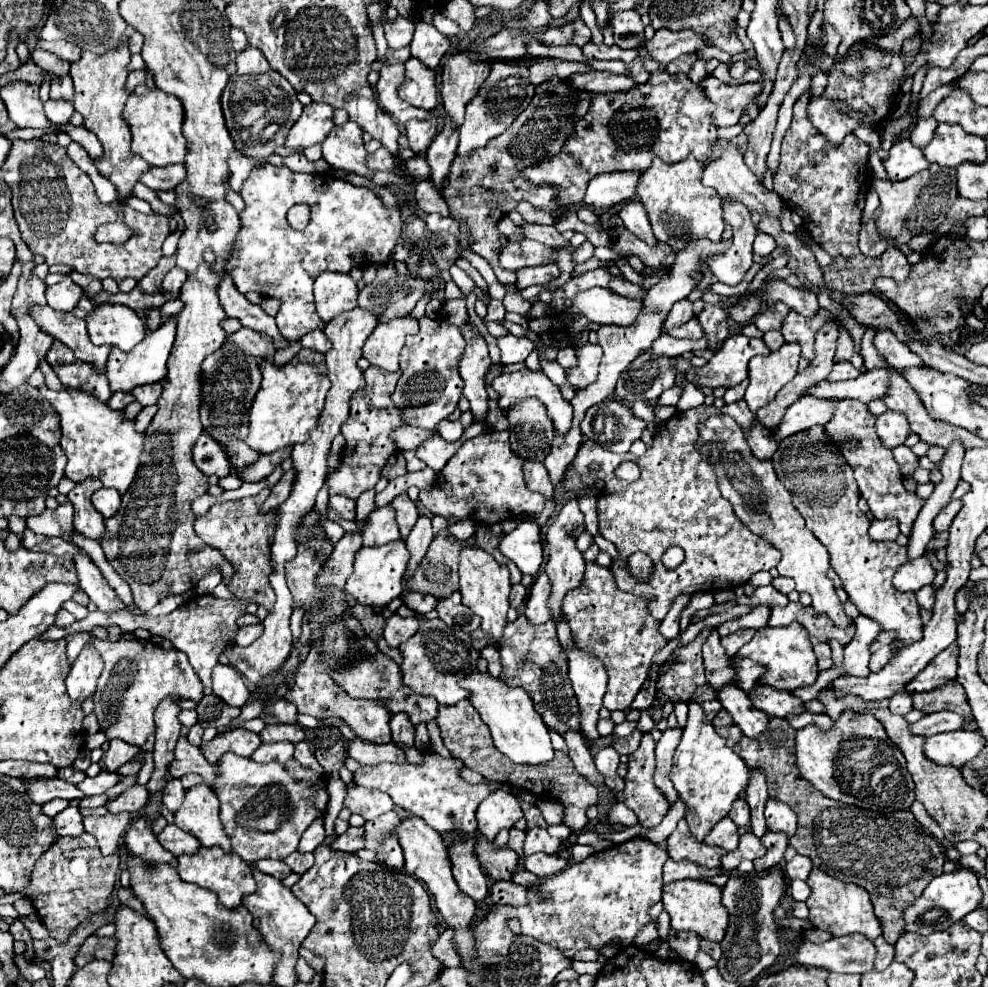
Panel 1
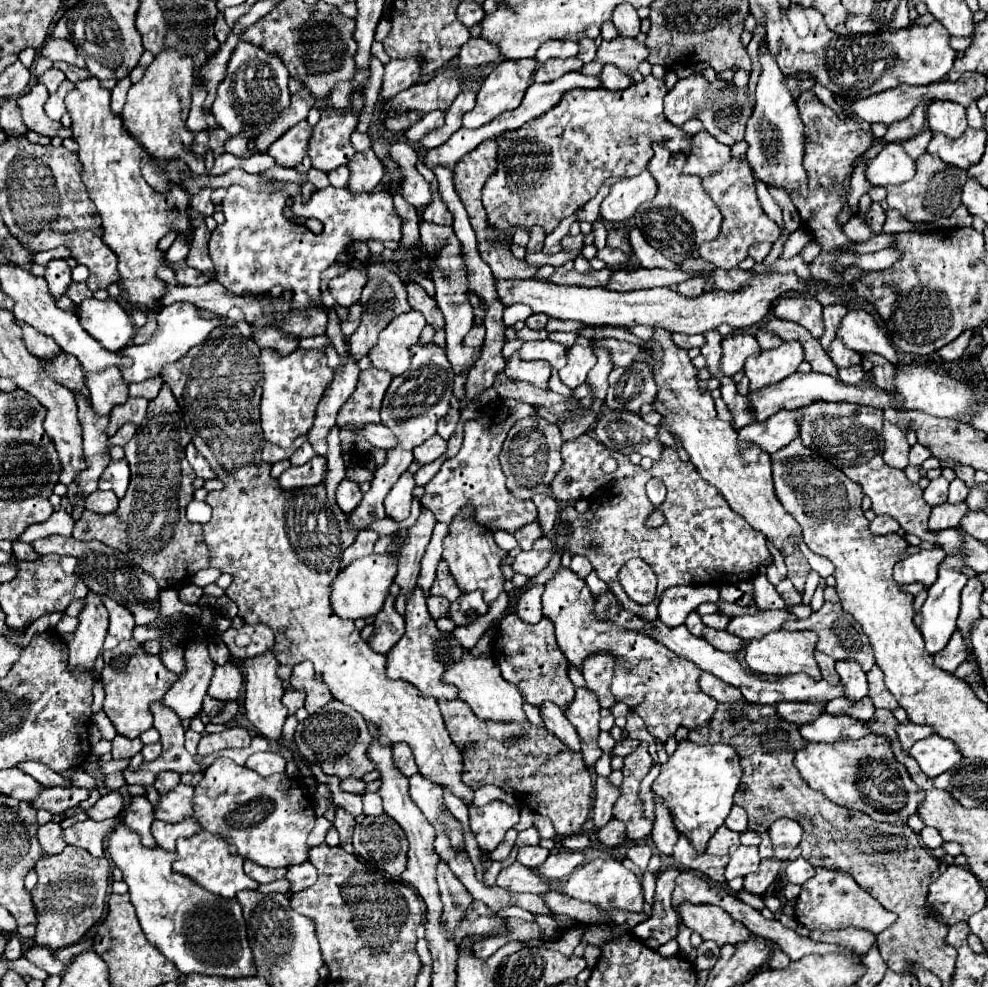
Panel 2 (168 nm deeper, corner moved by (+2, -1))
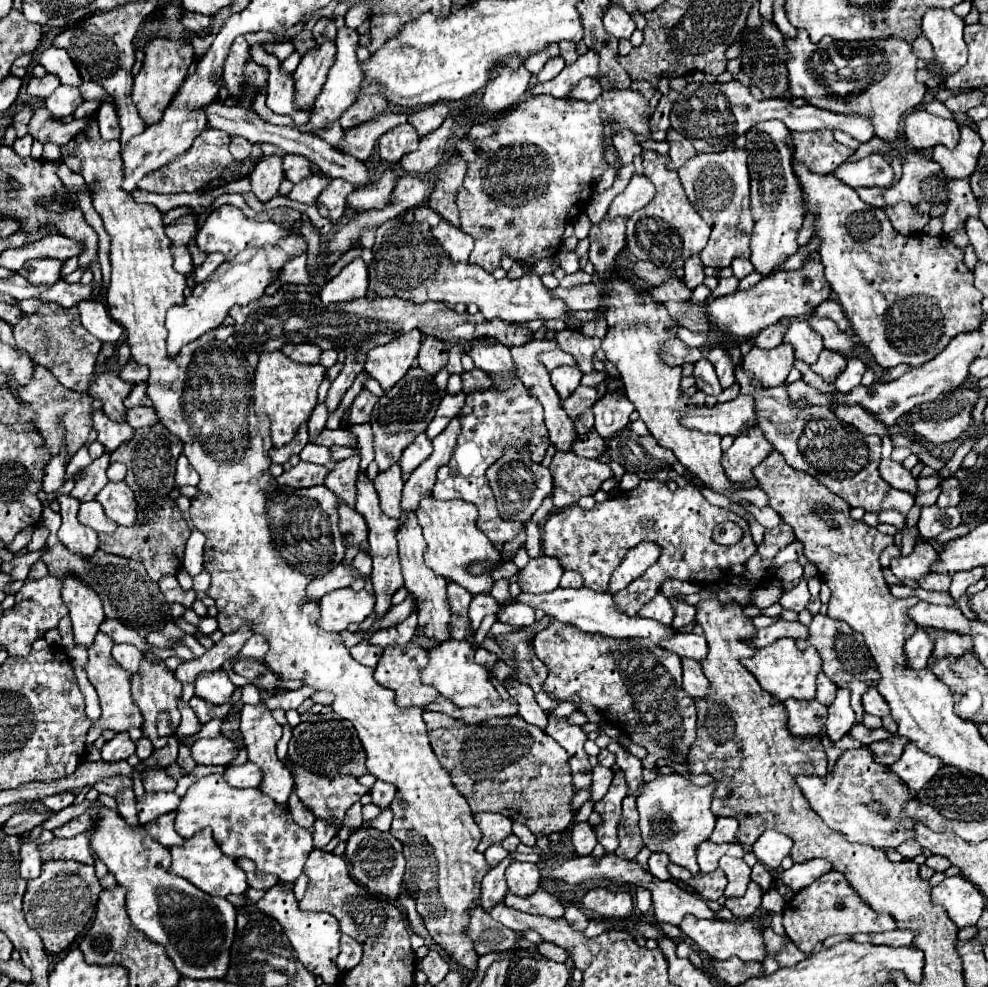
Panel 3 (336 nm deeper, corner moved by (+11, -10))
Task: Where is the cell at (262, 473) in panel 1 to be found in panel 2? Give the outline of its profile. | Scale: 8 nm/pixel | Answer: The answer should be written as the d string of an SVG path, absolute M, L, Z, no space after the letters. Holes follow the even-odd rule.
M301 436L301 438L295 440L295 442L291 444L291 448L287 448L287 450L283 450L283 448L279 448L279 446L275 446L275 444L265 444L265 448L263 448L263 460L269 462L269 464L275 464L275 462L279 462L279 460L283 460L283 458L289 458L305 440L307 440L307 436Z

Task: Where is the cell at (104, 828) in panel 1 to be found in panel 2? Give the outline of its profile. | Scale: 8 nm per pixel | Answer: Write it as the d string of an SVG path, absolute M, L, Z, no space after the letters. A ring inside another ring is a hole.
M83 820L83 822L77 822L69 828L65 828L63 838L67 844L79 846L79 848L87 850L91 856L101 858L105 854L103 842L109 836L109 832L115 828L115 824L117 824L117 820L103 820L103 822Z

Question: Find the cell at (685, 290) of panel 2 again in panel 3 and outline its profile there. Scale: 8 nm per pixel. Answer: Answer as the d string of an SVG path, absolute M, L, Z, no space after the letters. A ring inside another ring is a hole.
M692 255L692 257L684 263L684 277L682 277L682 281L684 281L684 285L686 285L690 291L694 291L694 289L702 283L702 279L704 279L702 261L700 261L698 255Z

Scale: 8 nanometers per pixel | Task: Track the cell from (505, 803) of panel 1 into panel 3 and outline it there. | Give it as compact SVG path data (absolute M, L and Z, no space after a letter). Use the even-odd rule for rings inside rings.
M478 813L478 815L474 815L474 821L482 829L478 853L484 853L492 843L500 843L504 837L508 837L512 833L510 817L504 817L500 813Z

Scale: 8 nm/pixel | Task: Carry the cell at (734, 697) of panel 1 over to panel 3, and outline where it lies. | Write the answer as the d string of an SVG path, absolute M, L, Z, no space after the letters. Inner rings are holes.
M682 659L682 667L684 667L682 689L692 699L706 699L710 695L712 687L710 687L710 681L706 679L706 675L702 673L700 663L694 661L694 659Z

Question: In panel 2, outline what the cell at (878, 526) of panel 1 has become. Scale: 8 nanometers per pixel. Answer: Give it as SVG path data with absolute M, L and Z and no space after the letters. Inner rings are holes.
M877 516L871 522L871 532L875 534L887 534L887 532L897 532L899 530L899 522L891 516Z

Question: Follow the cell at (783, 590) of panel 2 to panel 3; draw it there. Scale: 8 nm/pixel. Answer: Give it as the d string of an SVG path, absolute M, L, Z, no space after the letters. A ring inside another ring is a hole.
M802 579L796 587L792 587L792 589L784 591L784 593L780 595L778 603L780 603L784 609L792 609L792 611L796 611L796 613L798 613L798 611L802 611L802 609L806 607L808 599L810 599L810 593L808 593L806 581Z

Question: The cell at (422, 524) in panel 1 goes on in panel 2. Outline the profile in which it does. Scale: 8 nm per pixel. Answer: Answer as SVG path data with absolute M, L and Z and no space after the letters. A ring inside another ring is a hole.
M419 586L413 590L413 594L407 600L405 626L407 626L407 632L395 644L395 648L391 648L391 652L387 654L387 676L391 680L405 680L405 682L413 684L425 698L455 700L457 688L453 684L441 682L441 676L447 670L447 666L451 666L455 660L459 660L459 656L463 654L463 648L457 642L457 638L453 638L449 632L441 632L435 626L435 620L431 620L431 614L427 612L425 596Z

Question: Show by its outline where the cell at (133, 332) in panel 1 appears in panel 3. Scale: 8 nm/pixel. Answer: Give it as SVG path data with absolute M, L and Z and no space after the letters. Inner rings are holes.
M80 301L80 323L82 327L98 337L102 343L116 343L122 337L122 327L108 315L108 309L100 301Z

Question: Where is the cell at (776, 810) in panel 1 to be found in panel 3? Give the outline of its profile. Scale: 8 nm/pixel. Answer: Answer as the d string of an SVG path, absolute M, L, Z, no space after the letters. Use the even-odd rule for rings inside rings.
M766 829L758 837L758 841L752 845L752 851L762 865L778 869L782 859L790 853L790 847L792 847L790 837L786 837L784 833L778 833L774 829Z

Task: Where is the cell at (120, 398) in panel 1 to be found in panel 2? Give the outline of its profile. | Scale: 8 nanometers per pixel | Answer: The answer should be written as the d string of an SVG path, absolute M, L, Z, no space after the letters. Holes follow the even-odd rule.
M129 398L125 404L117 406L113 412L111 412L111 420L109 420L109 426L107 426L107 436L115 436L117 430L129 422L129 424L141 424L141 420L145 418L145 412L147 412L147 400L143 398Z

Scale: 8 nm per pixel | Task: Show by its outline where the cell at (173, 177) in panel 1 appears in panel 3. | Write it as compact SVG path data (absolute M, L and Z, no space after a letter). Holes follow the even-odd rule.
M310 175L306 177L306 181L300 181L298 185L294 185L294 189L286 197L304 205L316 205L316 199L326 185L328 181L324 181L320 175Z

